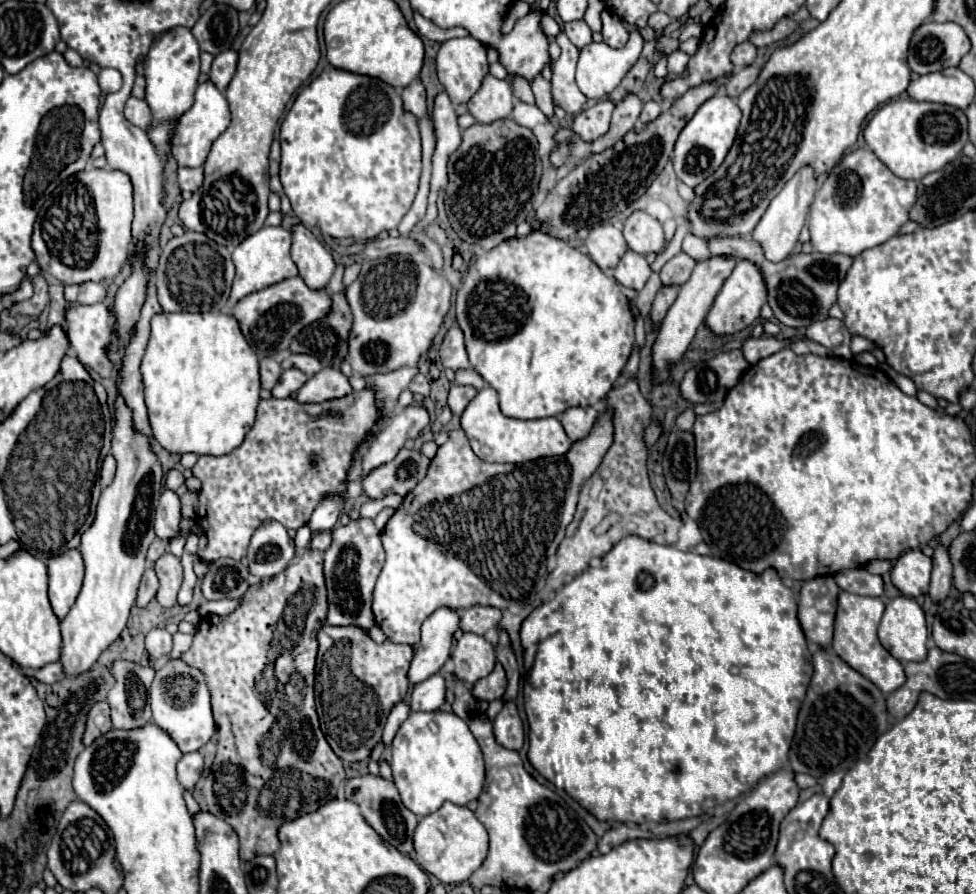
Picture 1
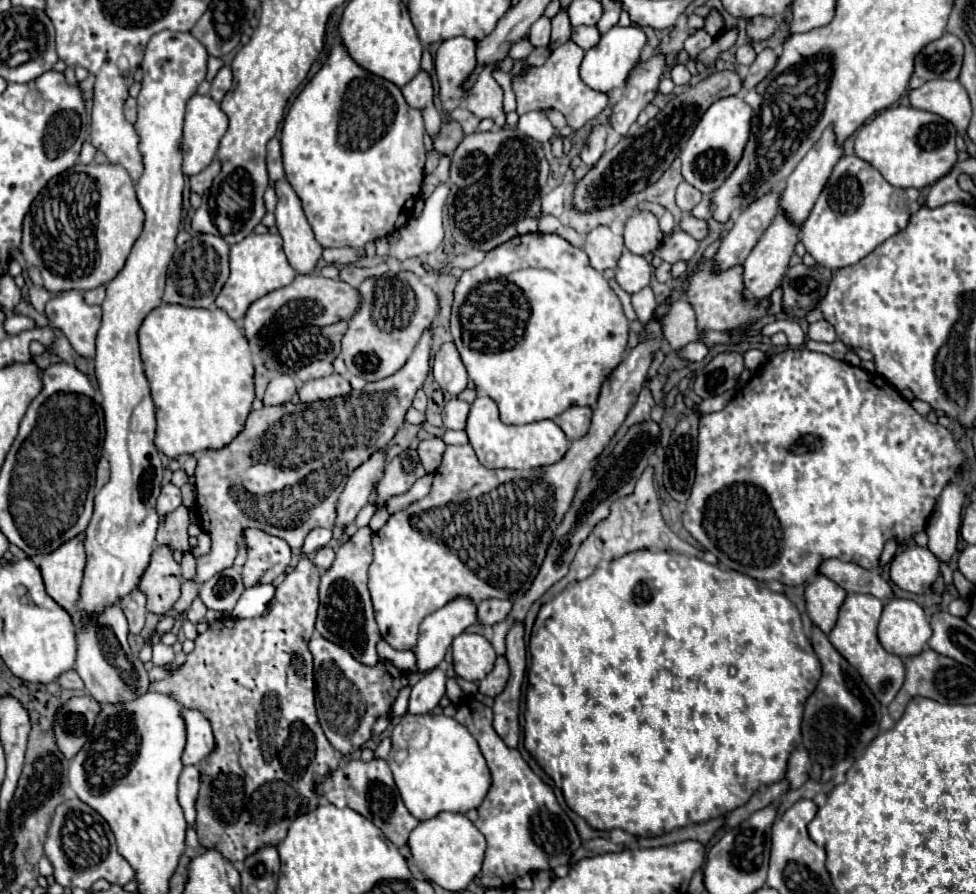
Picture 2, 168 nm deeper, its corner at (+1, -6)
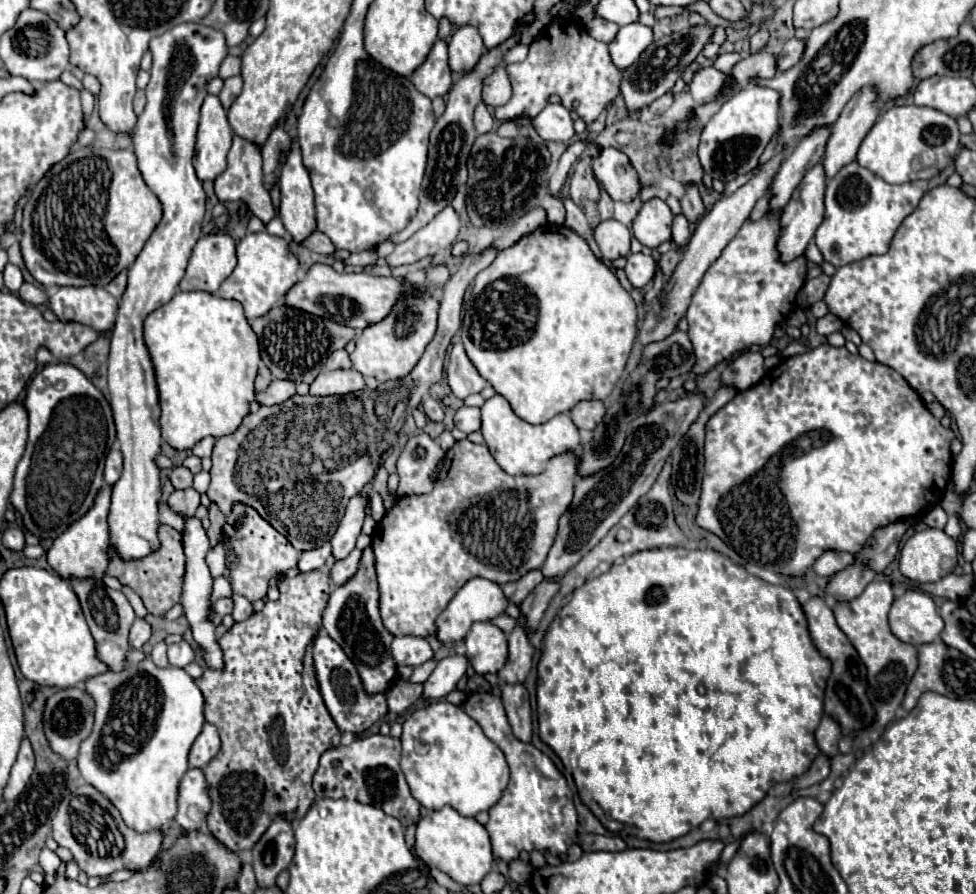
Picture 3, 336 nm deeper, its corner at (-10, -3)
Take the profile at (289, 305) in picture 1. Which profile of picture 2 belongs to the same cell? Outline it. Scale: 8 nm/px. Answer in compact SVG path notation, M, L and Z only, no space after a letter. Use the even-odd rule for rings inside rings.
M309 273L309 275L297 275L295 281L287 287L281 287L277 291L267 293L265 297L257 299L245 319L245 335L253 345L263 347L265 341L273 339L273 335L279 335L279 331L289 331L299 325L333 325L341 319L351 319L357 309L361 307L361 295L355 287L341 279L325 279L319 273Z

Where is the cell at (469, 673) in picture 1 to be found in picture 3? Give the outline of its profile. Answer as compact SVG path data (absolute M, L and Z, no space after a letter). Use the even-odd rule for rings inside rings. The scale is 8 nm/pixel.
M492 622L472 624L466 640L466 658L476 674L496 674L508 658L508 642L504 632Z

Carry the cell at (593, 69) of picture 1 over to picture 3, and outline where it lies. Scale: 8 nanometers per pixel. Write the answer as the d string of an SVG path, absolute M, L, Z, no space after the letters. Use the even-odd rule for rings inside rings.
M638 22L626 24L618 30L616 38L608 44L610 50L610 60L612 64L624 72L628 66L632 66L640 54L652 44L652 28L642 26Z

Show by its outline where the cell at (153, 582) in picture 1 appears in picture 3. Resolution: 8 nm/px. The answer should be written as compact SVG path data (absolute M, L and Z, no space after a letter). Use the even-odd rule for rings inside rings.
M136 618L134 626L132 626L132 632L130 632L132 648L142 648L142 644L150 640L150 634L152 634L150 624L144 618Z

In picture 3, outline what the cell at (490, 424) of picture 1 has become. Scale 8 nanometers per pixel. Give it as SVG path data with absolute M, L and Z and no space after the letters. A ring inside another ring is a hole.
M500 394L492 396L482 406L482 434L494 460L508 474L540 474L550 458L564 454L564 452L572 452L580 446L578 428L572 424L566 412L554 416L552 420L540 426L534 426L518 418L512 412L508 400L502 398Z

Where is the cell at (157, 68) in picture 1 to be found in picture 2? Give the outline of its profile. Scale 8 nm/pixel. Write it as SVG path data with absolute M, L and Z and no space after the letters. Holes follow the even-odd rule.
M161 31L149 39L141 63L143 87L137 97L139 113L135 131L139 135L139 151L143 155L143 173L137 179L135 189L145 211L145 227L141 237L135 241L125 267L107 283L103 321L97 331L95 377L103 397L103 451L111 465L111 477L95 495L95 511L87 527L87 567L79 607L73 613L77 627L85 625L87 617L101 613L103 607L113 605L137 589L137 583L147 569L155 547L155 531L159 525L155 499L159 497L165 469L153 443L155 405L143 373L137 331L147 313L161 305L167 267L177 249L175 239L181 225L185 187L185 175L181 171L183 115L185 103L195 95L199 83L207 75L207 57L209 55L203 43L197 43L191 33Z

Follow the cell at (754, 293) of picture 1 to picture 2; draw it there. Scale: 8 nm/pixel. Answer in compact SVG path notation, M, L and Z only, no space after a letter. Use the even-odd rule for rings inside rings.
M779 211L773 219L773 223L767 227L767 231L761 235L761 239L757 241L757 245L753 247L753 251L749 253L745 265L745 297L759 301L767 295L771 295L771 291L779 285L781 277L787 271L789 259L795 253L795 245L799 243L799 225L795 225L783 211Z

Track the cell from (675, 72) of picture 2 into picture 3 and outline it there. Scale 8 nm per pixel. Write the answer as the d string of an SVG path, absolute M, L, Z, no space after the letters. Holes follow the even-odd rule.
M700 68L690 82L690 94L698 104L714 102L720 98L726 86L726 80L728 80L728 74L718 72L716 68Z

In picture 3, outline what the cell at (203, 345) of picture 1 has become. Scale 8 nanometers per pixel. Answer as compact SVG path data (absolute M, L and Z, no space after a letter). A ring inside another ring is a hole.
M176 292L168 304L156 308L144 320L144 340L156 370L162 408L162 438L172 448L190 450L206 436L220 438L240 428L242 420L250 414L250 402L254 400L254 378L262 362L256 334L244 316L242 304L208 292Z

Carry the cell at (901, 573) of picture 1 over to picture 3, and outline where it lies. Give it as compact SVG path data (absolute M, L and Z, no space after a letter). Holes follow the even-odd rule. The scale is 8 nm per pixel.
M920 530L900 550L900 572L914 582L938 582L954 570L956 562L956 542L944 530Z

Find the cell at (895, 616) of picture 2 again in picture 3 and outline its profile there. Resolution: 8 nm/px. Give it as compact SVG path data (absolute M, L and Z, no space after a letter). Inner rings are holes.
M908 590L894 600L888 620L892 634L912 646L934 642L944 628L932 596L914 590Z

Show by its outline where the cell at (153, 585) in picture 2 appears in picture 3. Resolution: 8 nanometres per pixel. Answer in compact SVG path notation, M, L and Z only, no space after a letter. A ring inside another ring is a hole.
M162 524L160 540L162 540L162 546L152 556L148 556L144 560L134 560L132 564L124 564L122 560L112 558L108 572L106 572L108 576L118 578L122 584L128 584L142 598L146 610L150 614L158 614L158 616L166 614L176 602L180 602L184 572L186 572L186 556L184 556L182 536L174 528ZM146 576L152 576L152 578L146 578Z

